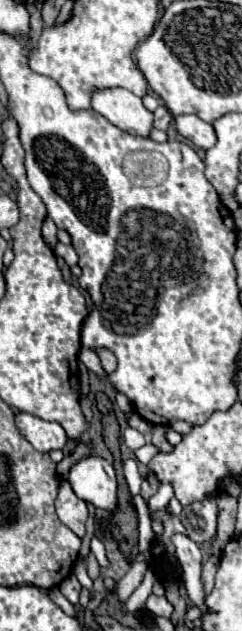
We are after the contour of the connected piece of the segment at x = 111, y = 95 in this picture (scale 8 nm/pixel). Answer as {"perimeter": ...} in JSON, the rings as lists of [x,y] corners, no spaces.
{"perimeter":[[[126,89],[96,91],[92,95],[92,109],[136,137],[148,137],[154,129],[154,113],[142,105],[140,97]]]}

